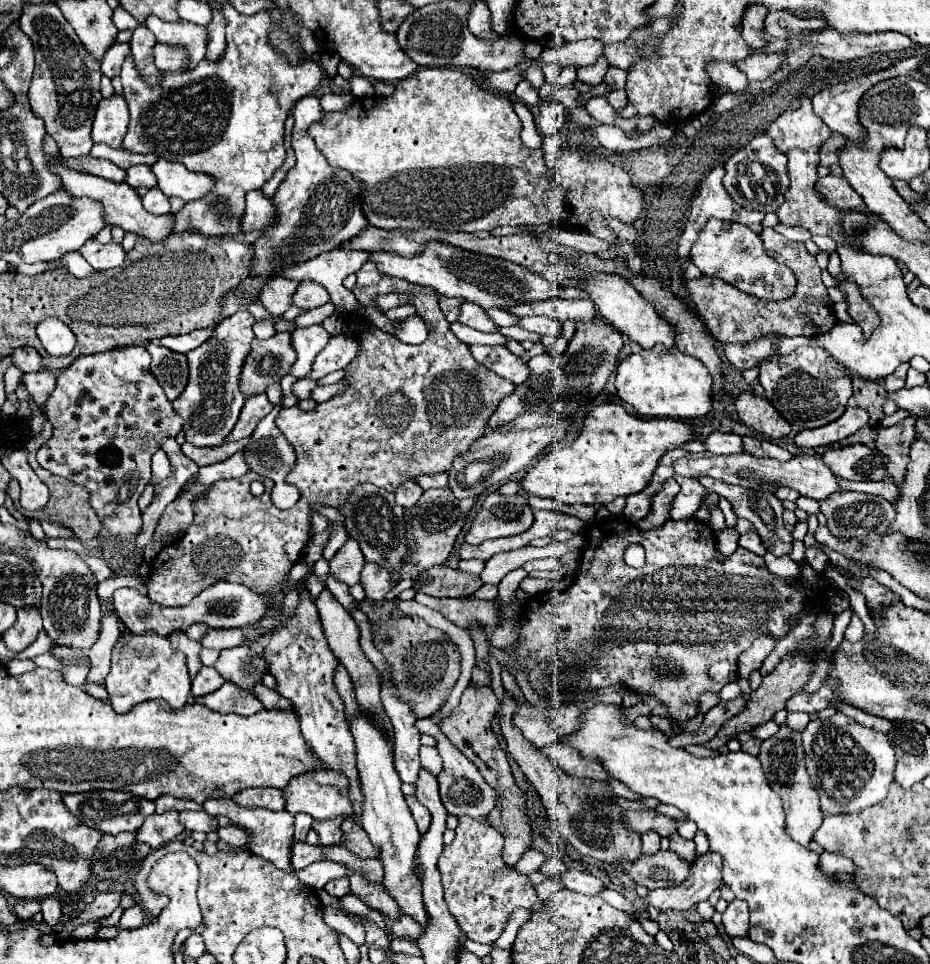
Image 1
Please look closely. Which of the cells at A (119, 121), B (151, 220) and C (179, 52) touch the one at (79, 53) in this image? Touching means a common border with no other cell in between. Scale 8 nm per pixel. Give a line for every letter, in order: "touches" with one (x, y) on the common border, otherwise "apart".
A: touches (93, 120)
B: touches (55, 143)
C: apart

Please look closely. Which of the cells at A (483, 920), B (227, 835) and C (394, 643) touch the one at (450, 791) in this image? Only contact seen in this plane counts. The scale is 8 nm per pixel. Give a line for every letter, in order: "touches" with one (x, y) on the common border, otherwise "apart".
A: touches (471, 817)
B: apart
C: touches (425, 718)

